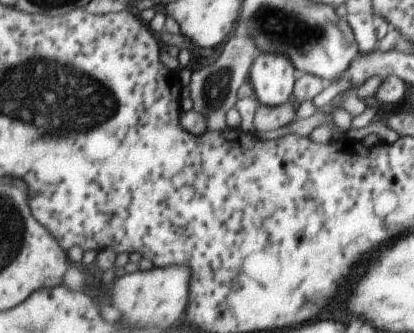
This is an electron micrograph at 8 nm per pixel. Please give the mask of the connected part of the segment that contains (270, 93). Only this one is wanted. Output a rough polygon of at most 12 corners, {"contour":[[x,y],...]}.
{"contour":[[258,52],[249,76],[260,105],[285,105],[293,60]]}

